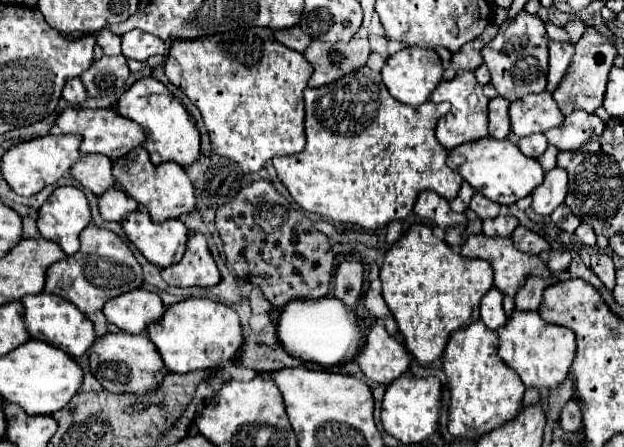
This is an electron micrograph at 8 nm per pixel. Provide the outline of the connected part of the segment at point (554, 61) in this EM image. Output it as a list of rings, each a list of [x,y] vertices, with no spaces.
[[[549,40],[549,82],[547,92],[553,92],[563,78],[563,72],[567,70],[567,64],[573,56],[573,44],[571,42],[555,42]]]

